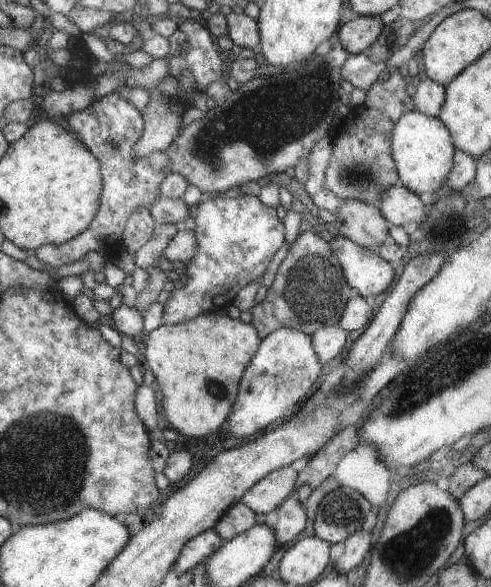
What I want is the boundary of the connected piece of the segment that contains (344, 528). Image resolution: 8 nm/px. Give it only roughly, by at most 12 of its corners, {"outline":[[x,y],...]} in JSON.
{"outline":[[339,487],[317,508],[315,536],[329,544],[367,526],[371,504]]}

